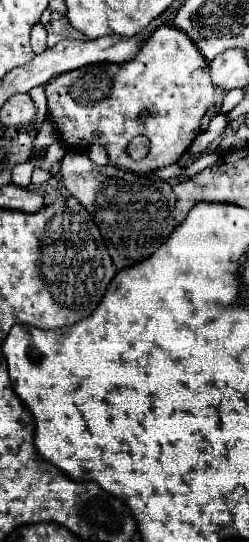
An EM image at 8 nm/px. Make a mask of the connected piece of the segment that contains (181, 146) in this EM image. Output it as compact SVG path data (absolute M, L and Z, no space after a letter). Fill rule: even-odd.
M173 25L157 27L151 39L129 63L87 65L81 69L73 69L69 73L61 73L61 77L53 77L53 81L47 83L47 109L61 145L73 149L75 153L83 153L85 149L97 143L105 147L111 165L129 169L133 173L153 173L155 169L177 163L179 157L189 149L197 133L201 131L201 119L205 111L211 105L219 105L223 97L225 93L221 89L213 89L213 83L209 79L209 65L199 55L193 41ZM143 113L147 115L145 119L141 119ZM137 135L145 135L151 143L147 157L141 161L133 161L125 153L129 141Z

